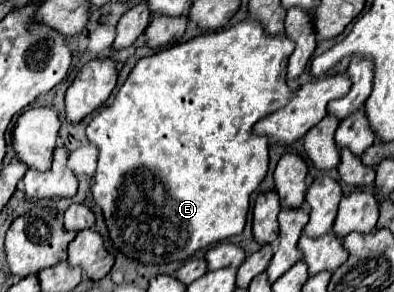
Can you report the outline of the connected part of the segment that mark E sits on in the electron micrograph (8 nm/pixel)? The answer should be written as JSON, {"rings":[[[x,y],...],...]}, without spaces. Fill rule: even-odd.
{"rings":[[[247,19],[241,21],[229,29],[215,31],[215,33],[203,33],[195,39],[189,39],[185,43],[173,45],[169,49],[163,49],[155,55],[143,57],[137,61],[133,71],[129,73],[127,81],[115,95],[113,103],[105,107],[101,113],[97,113],[89,127],[87,137],[99,147],[99,163],[95,173],[95,185],[93,185],[93,199],[103,209],[109,237],[117,249],[121,249],[125,255],[133,259],[141,259],[141,263],[169,263],[169,261],[183,261],[189,259],[197,249],[207,247],[211,243],[223,241],[227,237],[233,237],[235,233],[241,233],[245,227],[245,217],[249,211],[249,197],[259,187],[259,183],[265,179],[265,173],[269,169],[269,139],[263,135],[255,135],[253,125],[263,119],[265,115],[281,109],[289,99],[293,99],[295,87],[289,87],[287,81],[287,61],[293,53],[295,43],[285,35],[267,35],[263,25]]]}

